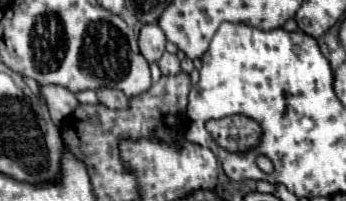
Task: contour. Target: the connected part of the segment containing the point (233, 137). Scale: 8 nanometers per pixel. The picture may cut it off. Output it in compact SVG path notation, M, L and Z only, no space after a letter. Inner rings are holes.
M226 116L220 120L210 120L206 124L212 138L216 138L218 146L228 152L248 152L260 144L262 128L256 120L248 116Z

